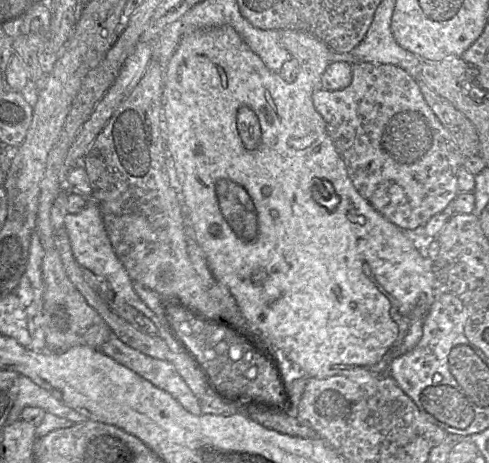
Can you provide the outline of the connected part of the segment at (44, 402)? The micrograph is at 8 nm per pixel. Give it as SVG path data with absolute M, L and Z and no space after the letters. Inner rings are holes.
M20 375L18 393L6 424L20 419L22 410L28 406L42 408L46 412L68 419L75 424L89 420L86 416L63 404L53 394L37 385L29 377Z

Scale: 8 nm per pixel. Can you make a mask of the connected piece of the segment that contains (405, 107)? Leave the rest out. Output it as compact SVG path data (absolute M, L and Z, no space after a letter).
M362 62L352 66L351 84L337 91L319 87L313 94L314 107L323 117L328 134L359 194L402 230L424 226L459 193L458 171L463 166L464 156L449 131L426 103L416 79L393 65Z

